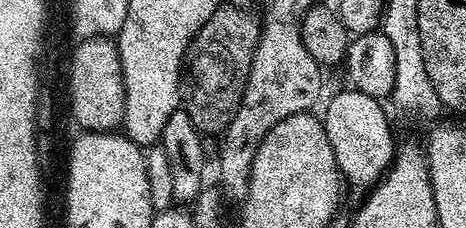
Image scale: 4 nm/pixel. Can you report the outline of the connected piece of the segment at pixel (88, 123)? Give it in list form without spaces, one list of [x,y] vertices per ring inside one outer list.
[[[85,43],[76,52],[72,68],[72,86],[66,103],[72,106],[72,115],[78,128],[85,132],[112,133],[124,122],[124,78],[120,53],[106,43]]]

